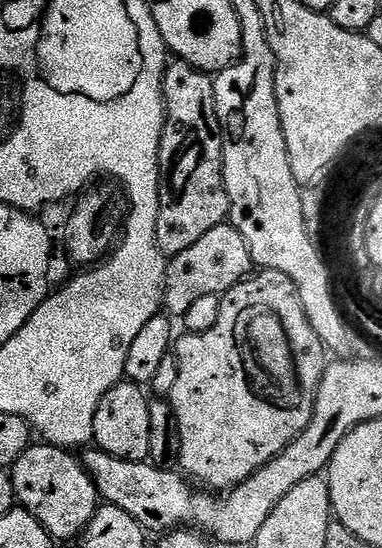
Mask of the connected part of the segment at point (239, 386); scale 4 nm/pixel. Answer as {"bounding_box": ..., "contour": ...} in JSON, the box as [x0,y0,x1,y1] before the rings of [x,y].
{"bounding_box":[168,269,328,492],"contour":[[[259,269],[221,295],[221,300],[220,320],[213,328],[203,334],[186,332],[182,339],[177,339],[176,388],[168,395],[174,421],[178,423],[181,473],[199,487],[214,492],[225,492],[248,480],[308,428],[320,380],[328,365],[327,347],[316,336],[304,312],[296,284],[284,272]]]}

